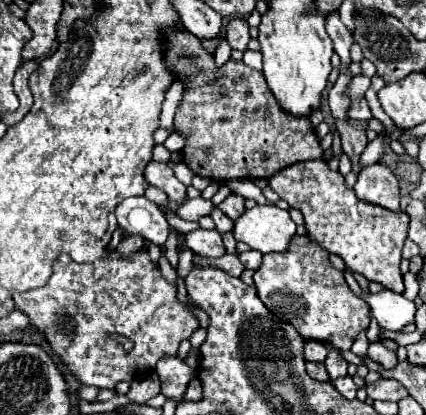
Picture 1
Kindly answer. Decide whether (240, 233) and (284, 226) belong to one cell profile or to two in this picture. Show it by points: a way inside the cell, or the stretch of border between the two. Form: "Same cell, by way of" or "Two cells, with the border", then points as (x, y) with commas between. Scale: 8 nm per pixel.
Same cell, by way of (260, 227)

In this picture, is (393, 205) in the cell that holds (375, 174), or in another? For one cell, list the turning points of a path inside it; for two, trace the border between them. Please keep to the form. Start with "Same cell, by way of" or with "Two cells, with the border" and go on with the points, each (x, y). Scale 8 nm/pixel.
Same cell, by way of (387, 188)

